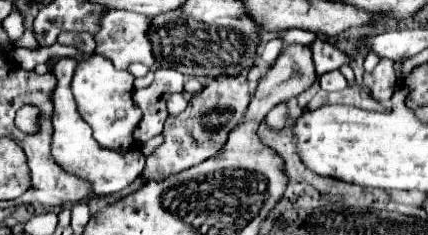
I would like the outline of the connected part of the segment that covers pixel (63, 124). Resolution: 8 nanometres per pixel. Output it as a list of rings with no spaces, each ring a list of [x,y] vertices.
[[[64,57],[58,59],[52,75],[56,77],[56,87],[52,89],[52,105],[54,105],[54,113],[52,113],[52,157],[58,161],[58,165],[74,175],[80,177],[84,181],[88,181],[92,185],[92,195],[94,197],[106,197],[112,193],[122,191],[124,187],[128,187],[144,169],[144,155],[134,149],[134,153],[114,153],[114,151],[106,151],[102,149],[94,137],[92,137],[92,129],[90,125],[86,125],[82,121],[82,117],[78,117],[76,105],[74,105],[74,97],[70,91],[70,81],[72,75],[76,71],[78,59],[74,57]]]

